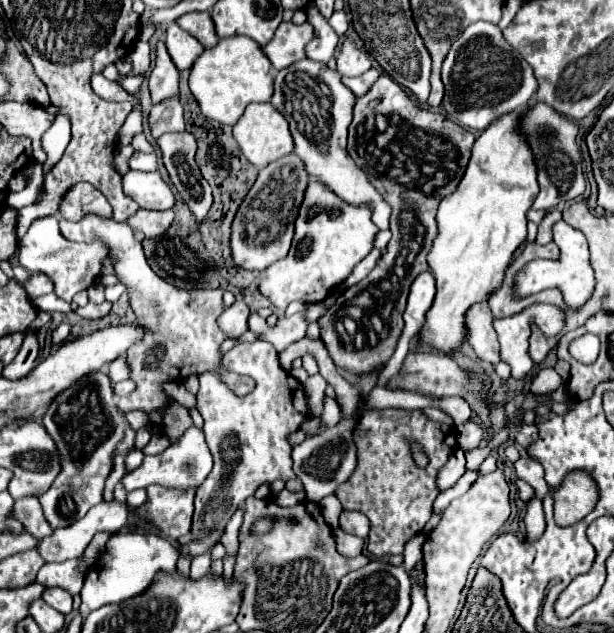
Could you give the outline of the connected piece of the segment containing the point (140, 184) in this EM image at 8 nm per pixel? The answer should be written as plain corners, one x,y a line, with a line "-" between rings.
130,170
124,174
124,194
146,210
168,210
176,202
174,192
162,180
160,172

